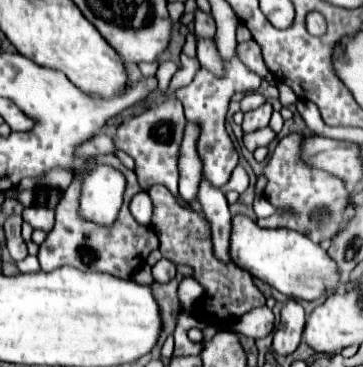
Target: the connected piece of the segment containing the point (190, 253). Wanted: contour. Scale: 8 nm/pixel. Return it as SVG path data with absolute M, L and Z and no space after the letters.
M153 186L149 190L149 198L153 198L155 204L151 226L161 242L159 246L161 254L175 264L189 266L193 270L191 278L195 278L205 290L203 298L193 308L193 314L199 320L207 324L223 324L227 320L239 320L243 314L251 312L253 308L265 306L265 296L255 286L253 276L249 272L241 270L233 262L225 264L215 258L211 244L211 228L199 212L191 208L183 208L165 186Z

